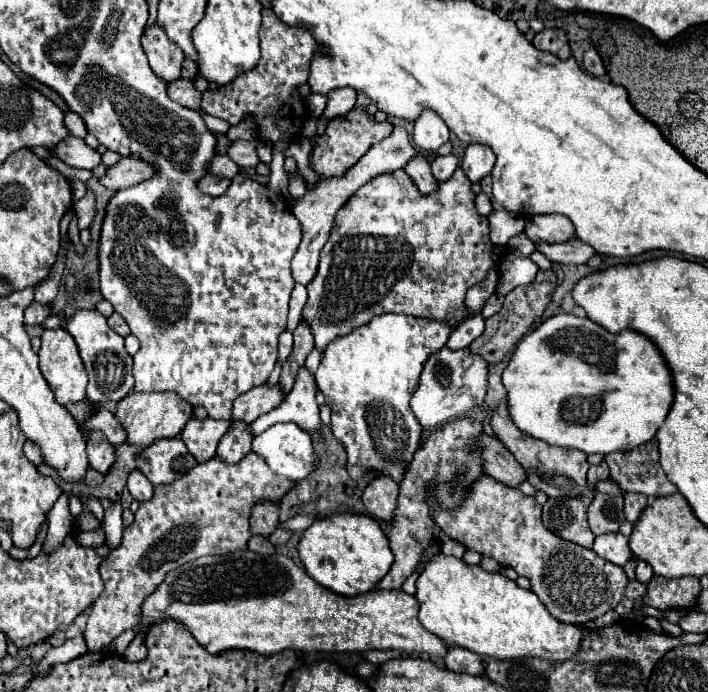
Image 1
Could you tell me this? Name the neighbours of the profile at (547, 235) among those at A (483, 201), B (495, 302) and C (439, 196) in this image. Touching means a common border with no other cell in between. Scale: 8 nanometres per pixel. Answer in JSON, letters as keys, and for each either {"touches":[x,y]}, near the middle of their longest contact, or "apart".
{"A":"apart","B":"apart","C":"apart"}

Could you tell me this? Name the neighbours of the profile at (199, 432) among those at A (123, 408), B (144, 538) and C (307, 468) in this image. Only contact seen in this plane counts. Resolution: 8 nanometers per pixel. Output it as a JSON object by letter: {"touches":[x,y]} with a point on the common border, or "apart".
{"A":{"touches":[184,426]},"B":{"touches":[206,460]},"C":"apart"}

